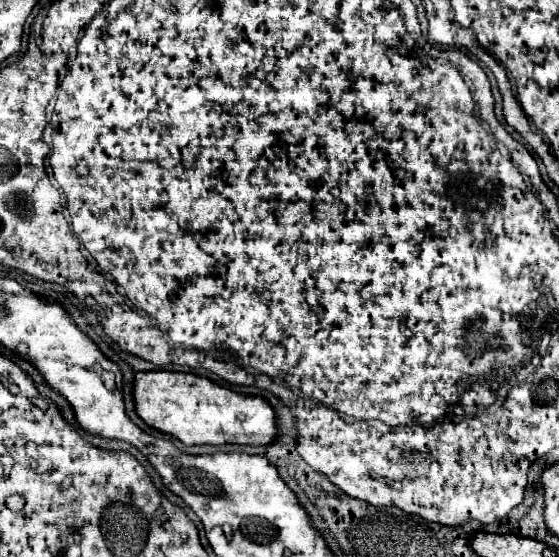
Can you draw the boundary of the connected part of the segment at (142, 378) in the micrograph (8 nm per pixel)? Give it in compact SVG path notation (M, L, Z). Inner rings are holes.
M164 370L138 372L134 400L136 412L146 424L176 436L184 446L270 446L278 438L278 418L266 398L238 394L204 376Z

